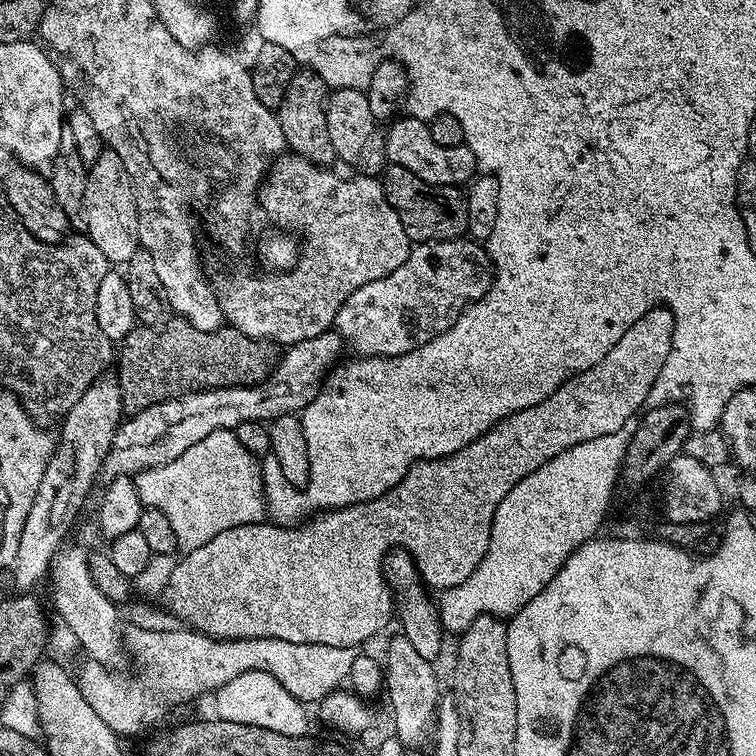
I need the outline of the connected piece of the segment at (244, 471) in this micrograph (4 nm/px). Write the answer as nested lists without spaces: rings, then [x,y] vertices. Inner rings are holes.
[[[217,430],[214,434],[206,434],[206,438],[202,438],[202,442],[198,442],[194,446],[190,446],[190,450],[186,450],[186,454],[182,454],[178,458],[174,458],[174,462],[166,462],[157,468],[147,468],[146,471],[139,473],[135,477],[138,486],[138,494],[140,501],[143,502],[145,508],[153,508],[154,510],[162,510],[162,514],[166,514],[166,519],[170,521],[170,527],[174,529],[174,538],[176,539],[177,549],[181,553],[193,552],[198,550],[198,546],[206,546],[206,542],[210,542],[218,534],[222,534],[222,530],[234,530],[234,526],[246,526],[247,524],[258,524],[265,519],[266,509],[264,507],[264,477],[262,468],[259,468],[257,457],[253,456],[241,442],[238,442],[235,431]]]

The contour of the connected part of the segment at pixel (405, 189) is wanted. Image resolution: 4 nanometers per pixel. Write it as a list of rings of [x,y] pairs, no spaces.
[[[389,163],[387,167],[388,169],[385,170],[384,176],[382,175],[384,193],[390,202],[390,206],[394,206],[398,218],[402,218],[402,226],[413,245],[426,244],[439,240],[459,240],[467,233],[468,202],[465,193],[459,187],[427,184],[426,182],[422,182],[422,178],[410,174],[410,170],[406,170],[402,166]]]

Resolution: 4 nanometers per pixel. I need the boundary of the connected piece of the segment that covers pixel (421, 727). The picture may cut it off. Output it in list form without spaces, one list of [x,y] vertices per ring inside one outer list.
[[[402,635],[388,644],[388,649],[382,655],[383,687],[388,688],[388,704],[392,707],[392,724],[395,736],[406,746],[420,744],[424,735],[429,735],[436,718],[436,704],[440,701],[442,689],[440,680],[436,677],[437,665],[431,660],[422,658],[414,646]]]

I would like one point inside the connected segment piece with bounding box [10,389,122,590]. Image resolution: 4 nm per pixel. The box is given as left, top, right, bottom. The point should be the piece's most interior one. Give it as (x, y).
(84, 440)

